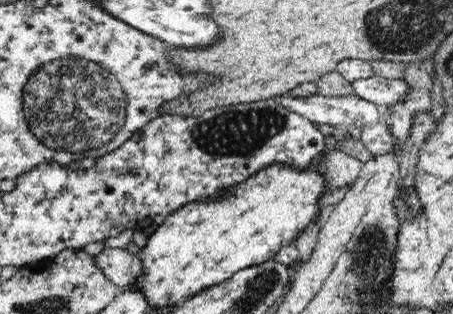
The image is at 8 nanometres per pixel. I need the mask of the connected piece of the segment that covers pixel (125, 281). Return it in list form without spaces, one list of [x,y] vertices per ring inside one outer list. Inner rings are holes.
[[[105,247],[101,254],[94,256],[94,261],[105,278],[125,290],[131,288],[144,271],[137,255],[125,249]]]

